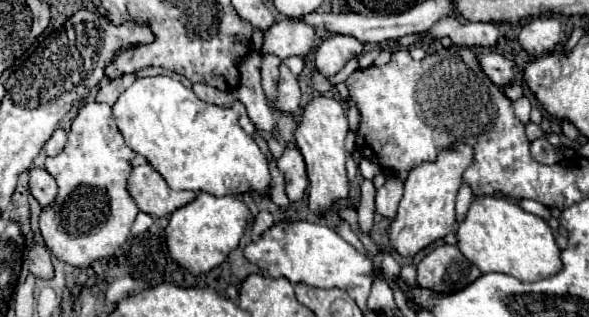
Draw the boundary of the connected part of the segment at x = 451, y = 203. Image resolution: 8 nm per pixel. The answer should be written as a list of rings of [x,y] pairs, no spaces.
[[[457,143],[451,149],[441,151],[437,161],[423,163],[409,173],[397,215],[387,227],[389,243],[399,255],[413,257],[415,253],[429,247],[437,239],[443,239],[447,233],[455,231],[457,227],[455,199],[457,199],[459,185],[463,181],[461,175],[471,165],[471,161],[473,161],[473,149],[465,143]]]

